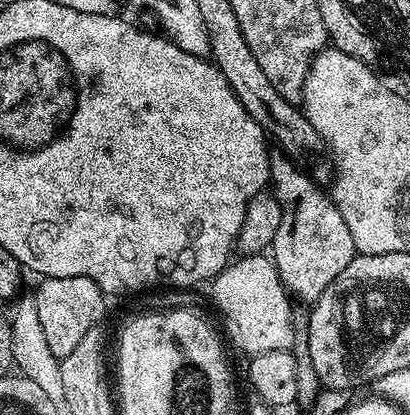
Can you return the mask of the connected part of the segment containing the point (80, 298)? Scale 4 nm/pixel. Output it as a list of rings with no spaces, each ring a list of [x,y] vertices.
[[[49,277],[48,279],[40,278],[38,280],[39,288],[33,291],[35,304],[37,305],[37,317],[41,320],[41,329],[45,332],[45,345],[49,345],[49,353],[53,357],[62,361],[77,349],[77,344],[89,329],[99,327],[103,319],[103,302],[105,296],[96,283],[89,281],[89,277]]]

